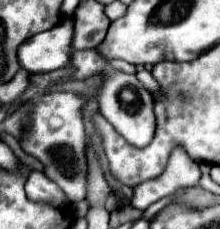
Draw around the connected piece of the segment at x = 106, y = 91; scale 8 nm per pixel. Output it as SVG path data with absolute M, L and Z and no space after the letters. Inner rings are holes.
M107 70L103 74L103 84L97 90L97 100L99 100L99 110L101 114L113 124L113 128L135 148L145 148L157 128L155 112L153 112L153 96L143 88L143 84L133 76L133 74L123 74L117 70Z

